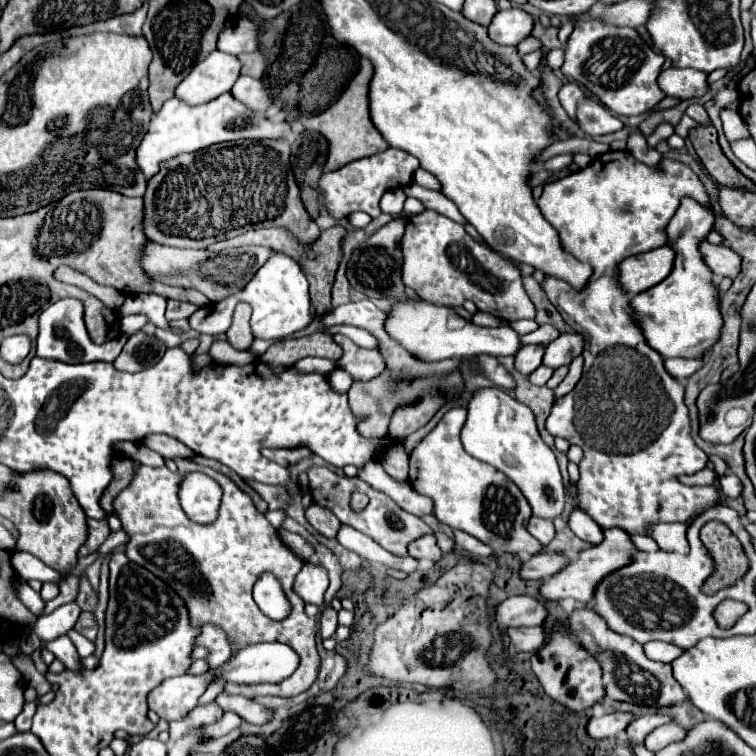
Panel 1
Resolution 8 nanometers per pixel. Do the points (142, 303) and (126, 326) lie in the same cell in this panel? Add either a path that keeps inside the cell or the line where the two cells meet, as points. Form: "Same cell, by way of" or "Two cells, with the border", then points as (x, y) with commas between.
Two cells, with the border (119, 318), (124, 318), (125, 316), (132, 315), (143, 315), (149, 319), (149, 323)

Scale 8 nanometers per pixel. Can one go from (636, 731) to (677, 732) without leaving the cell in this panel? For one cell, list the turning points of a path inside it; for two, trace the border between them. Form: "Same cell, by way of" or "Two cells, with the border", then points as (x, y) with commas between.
Two cells, with the border (644, 745), (645, 738), (653, 730), (655, 730), (655, 728), (658, 728), (663, 724), (668, 724), (671, 722)

